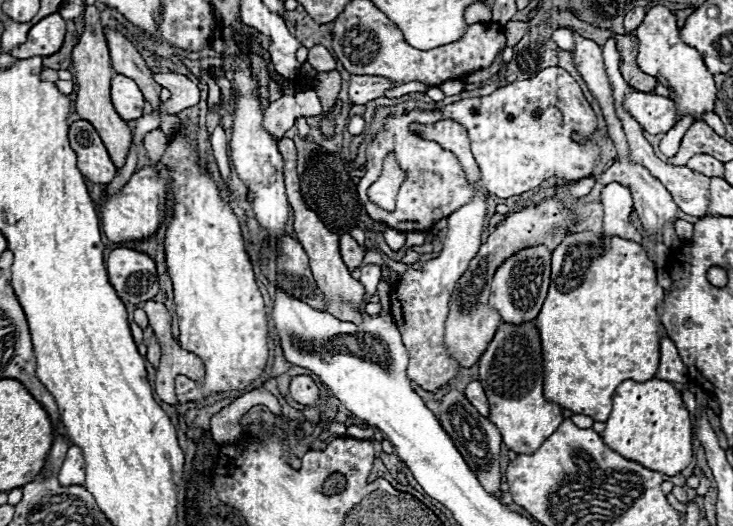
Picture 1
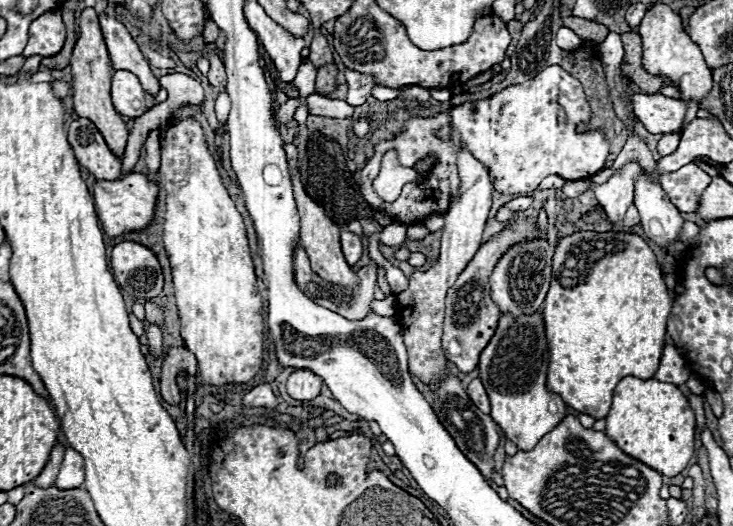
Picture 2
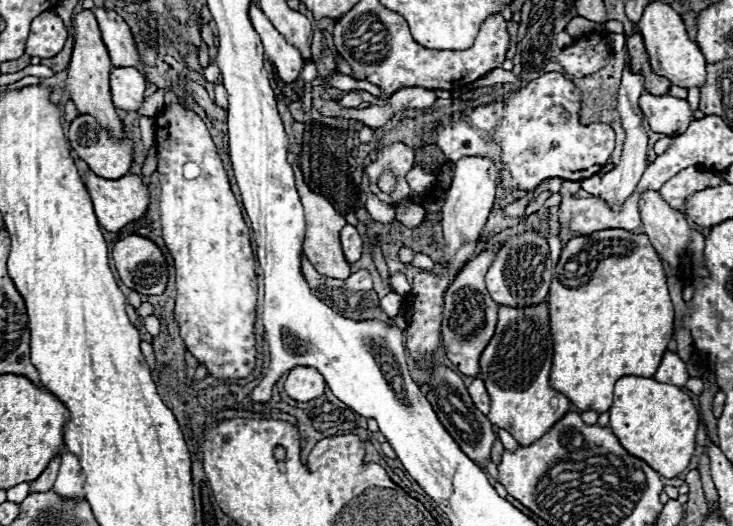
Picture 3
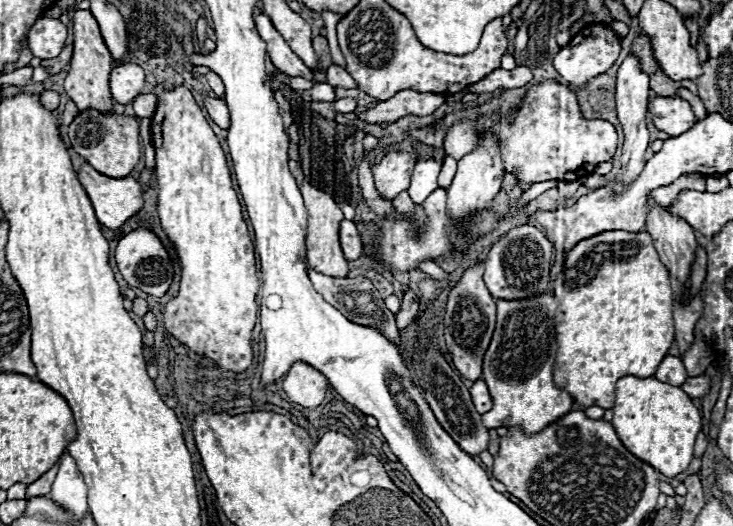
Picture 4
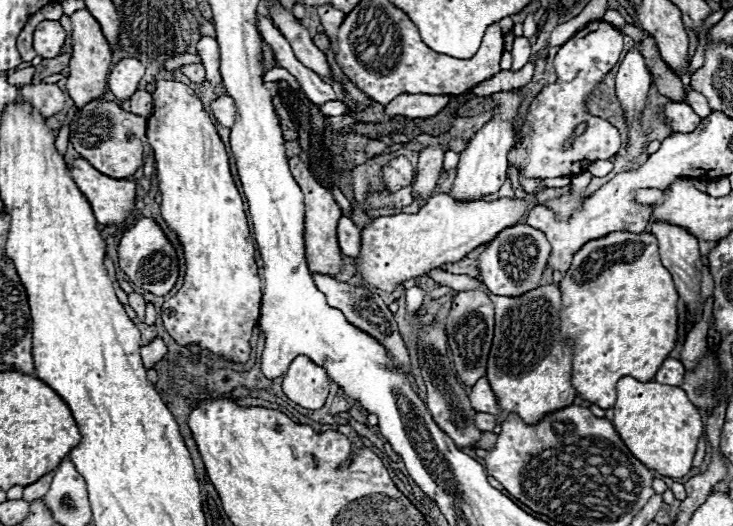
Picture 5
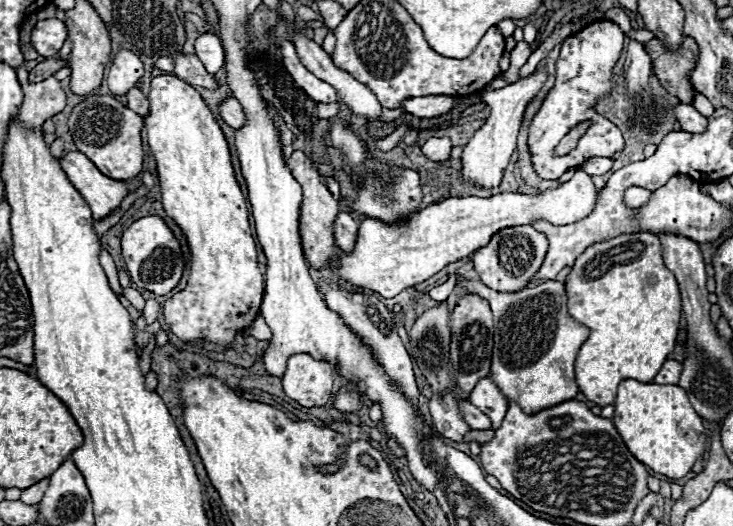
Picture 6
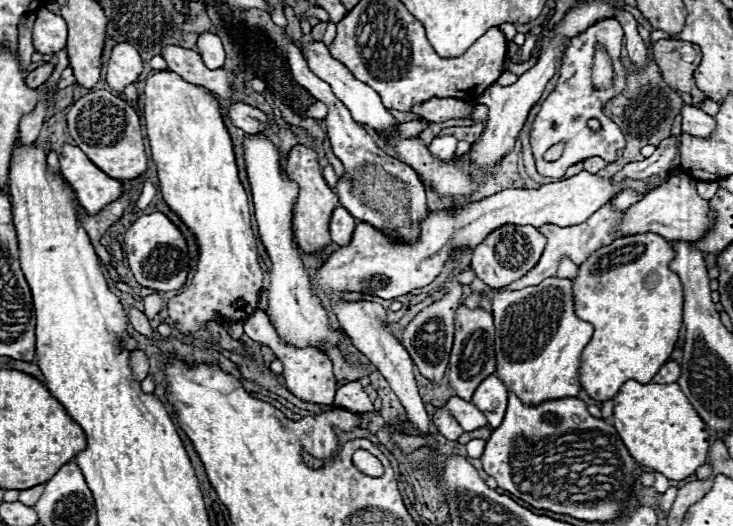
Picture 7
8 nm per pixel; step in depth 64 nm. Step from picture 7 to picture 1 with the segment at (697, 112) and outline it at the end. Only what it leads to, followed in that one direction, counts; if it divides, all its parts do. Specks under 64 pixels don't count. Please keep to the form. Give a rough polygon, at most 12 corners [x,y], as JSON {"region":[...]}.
{"region":[[634,90],[622,106],[650,134],[676,124],[670,98]]}

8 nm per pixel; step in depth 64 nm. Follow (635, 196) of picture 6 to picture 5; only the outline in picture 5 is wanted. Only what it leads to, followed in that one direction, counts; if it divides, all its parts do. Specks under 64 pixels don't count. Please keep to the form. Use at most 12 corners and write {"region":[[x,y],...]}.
{"region":[[646,188],[636,192],[644,204],[660,204],[664,190]]}

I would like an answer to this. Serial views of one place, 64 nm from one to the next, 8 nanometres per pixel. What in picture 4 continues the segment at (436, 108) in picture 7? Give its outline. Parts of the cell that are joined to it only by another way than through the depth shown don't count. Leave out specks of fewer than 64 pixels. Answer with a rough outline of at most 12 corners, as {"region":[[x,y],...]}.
{"region":[[400,90],[360,112],[368,124],[390,124],[406,114],[428,116],[442,94]]}

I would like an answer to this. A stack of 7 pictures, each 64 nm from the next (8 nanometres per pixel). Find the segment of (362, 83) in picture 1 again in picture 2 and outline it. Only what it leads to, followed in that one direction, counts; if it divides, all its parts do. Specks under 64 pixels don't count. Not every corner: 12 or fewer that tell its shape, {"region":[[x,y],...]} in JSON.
{"region":[[344,70],[350,106],[362,106],[372,88],[382,86],[374,76]]}

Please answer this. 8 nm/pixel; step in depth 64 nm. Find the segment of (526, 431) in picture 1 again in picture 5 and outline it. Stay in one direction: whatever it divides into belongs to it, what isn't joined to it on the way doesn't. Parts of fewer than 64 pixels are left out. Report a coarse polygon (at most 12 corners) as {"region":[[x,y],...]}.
{"region":[[560,290],[496,296],[486,378],[500,416],[534,426],[570,406]]}

